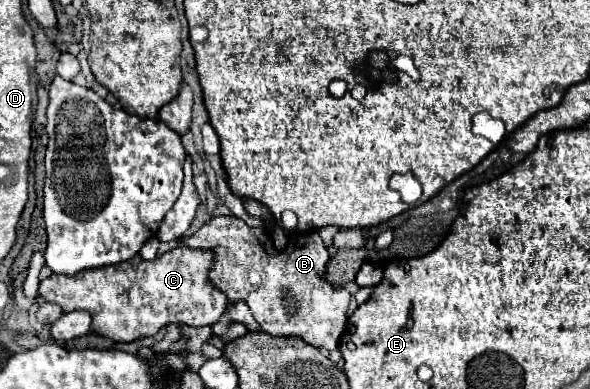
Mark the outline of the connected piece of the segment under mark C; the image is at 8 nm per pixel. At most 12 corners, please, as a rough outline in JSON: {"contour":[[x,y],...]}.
{"contour":[[214,252],[54,274],[38,294],[116,342],[212,326]]}

